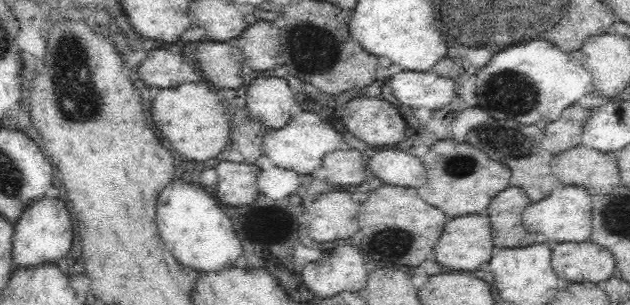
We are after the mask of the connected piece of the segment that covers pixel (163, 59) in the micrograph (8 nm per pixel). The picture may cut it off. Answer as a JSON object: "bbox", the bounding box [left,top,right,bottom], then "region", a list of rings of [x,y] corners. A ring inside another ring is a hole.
{"bbox":[139,47,195,87],"region":[[[165,47],[151,50],[143,65],[139,67],[139,77],[145,81],[149,87],[175,87],[177,83],[187,83],[195,81],[191,79],[194,65],[190,61],[183,61],[178,51],[167,51]]]}

